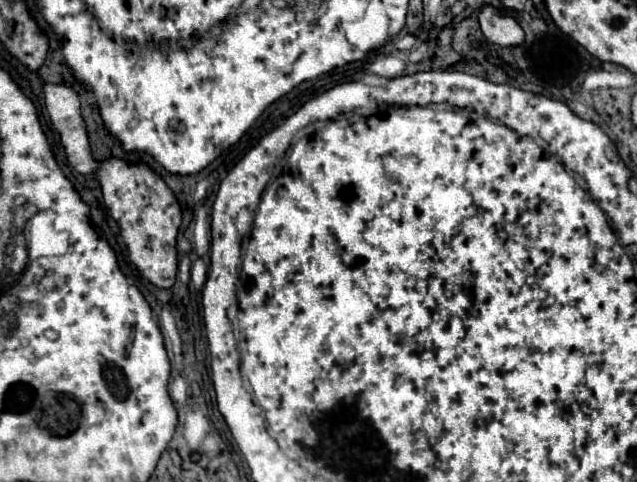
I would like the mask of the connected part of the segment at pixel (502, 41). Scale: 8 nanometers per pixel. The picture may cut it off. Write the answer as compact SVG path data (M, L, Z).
M491 5L481 9L479 23L481 23L483 35L491 43L495 43L495 45L515 47L515 45L523 43L523 29L521 29L521 25L513 17L499 13Z

